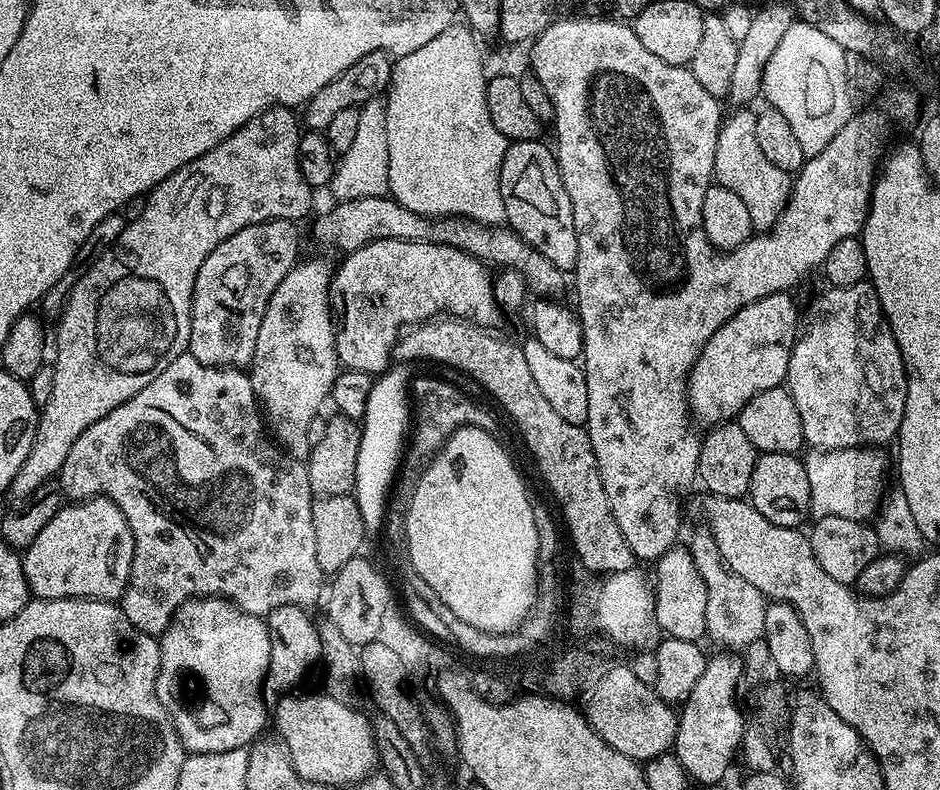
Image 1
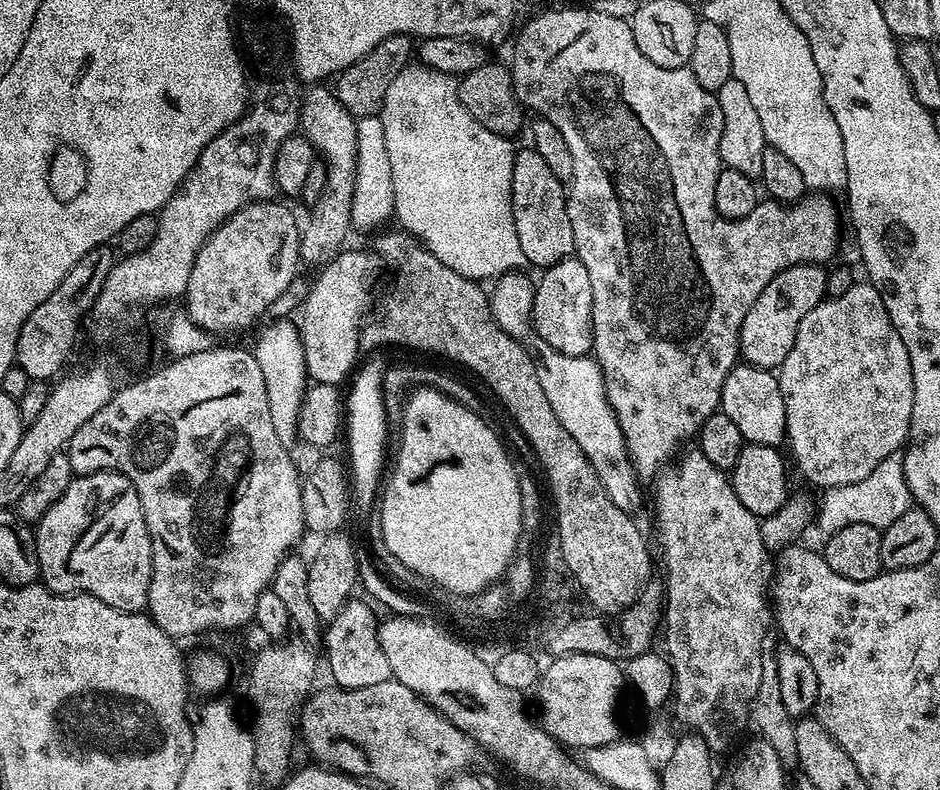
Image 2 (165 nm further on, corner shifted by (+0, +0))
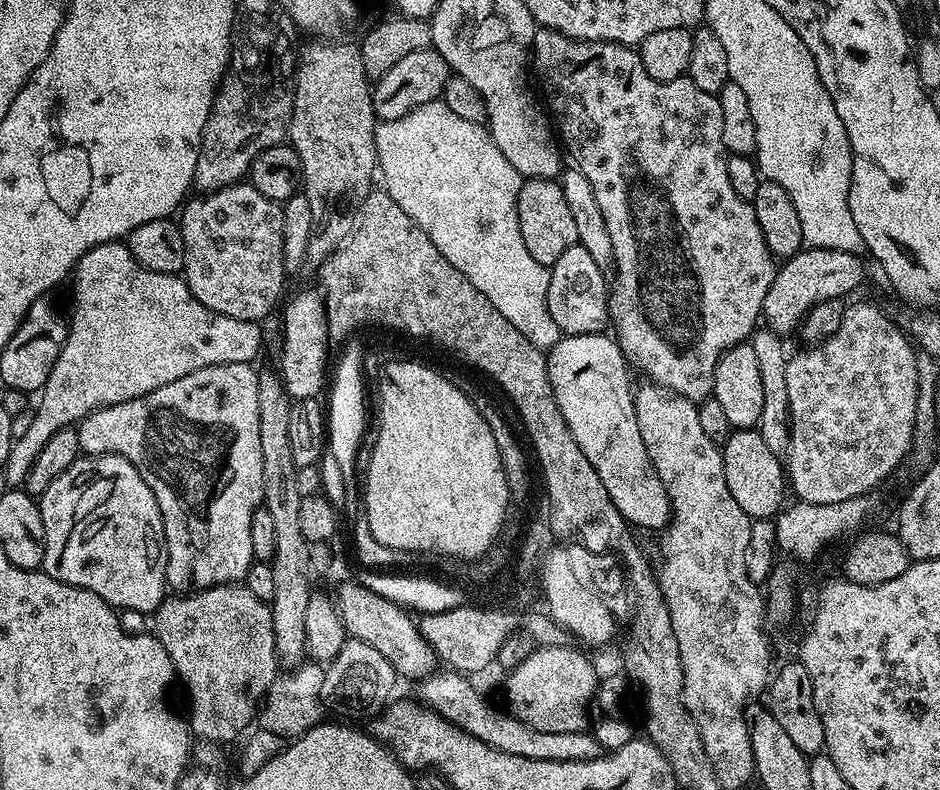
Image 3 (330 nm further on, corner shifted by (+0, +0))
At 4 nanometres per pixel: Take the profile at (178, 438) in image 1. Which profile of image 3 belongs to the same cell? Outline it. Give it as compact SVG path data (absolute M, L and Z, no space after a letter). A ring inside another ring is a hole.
M219 364L202 370L194 370L194 374L186 374L186 378L178 378L178 382L170 382L158 390L145 396L134 398L130 402L102 406L96 412L84 417L76 428L81 453L88 456L121 456L130 461L142 474L146 486L154 494L158 502L158 510L164 523L164 542L168 549L169 589L180 594L193 590L213 588L219 584L240 582L247 577L254 563L252 543L250 542L250 522L254 518L254 510L261 507L264 499L264 475L262 474L262 442L258 442L258 372L252 364Z

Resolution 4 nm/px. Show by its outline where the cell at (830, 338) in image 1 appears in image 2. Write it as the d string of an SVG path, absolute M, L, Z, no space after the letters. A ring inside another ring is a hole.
M853 282L850 290L846 290L846 294L842 294L842 298L825 298L821 300L818 306L814 306L814 310L810 310L810 314L806 314L806 318L802 318L802 322L798 326L798 338L794 338L794 346L790 346L790 354L786 354L786 358L780 364L778 369L778 379L780 381L780 389L782 390L782 402L786 406L786 430L788 435L786 437L787 447L792 447L792 456L796 459L796 468L809 480L812 484L817 484L820 490L828 488L836 488L846 486L847 483L861 482L862 478L866 478L868 474L883 459L886 459L890 454L901 451L905 447L908 439L908 427L910 426L910 414L914 406L914 378L910 370L910 354L906 354L906 346L902 346L902 338L898 338L898 330L894 326L894 322L890 322L890 314L886 314L886 306L882 302L882 294L878 294L878 290L874 290L874 286L867 282Z

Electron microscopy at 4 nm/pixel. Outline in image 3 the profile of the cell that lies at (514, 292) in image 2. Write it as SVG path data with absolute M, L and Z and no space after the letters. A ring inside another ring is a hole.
M608 334L564 336L546 359L558 410L562 410L574 442L578 442L578 450L586 454L598 478L602 478L618 514L633 529L667 528L672 518L670 498L650 462L650 454L646 454L642 430L638 430L634 384L628 381L630 368L619 343Z

